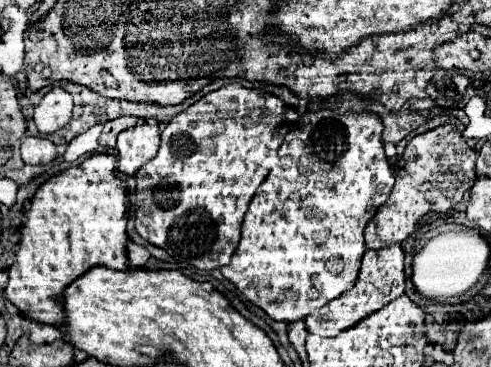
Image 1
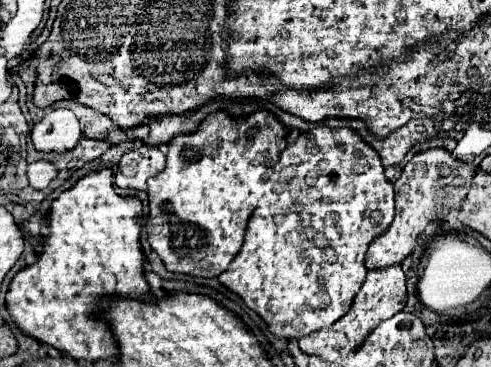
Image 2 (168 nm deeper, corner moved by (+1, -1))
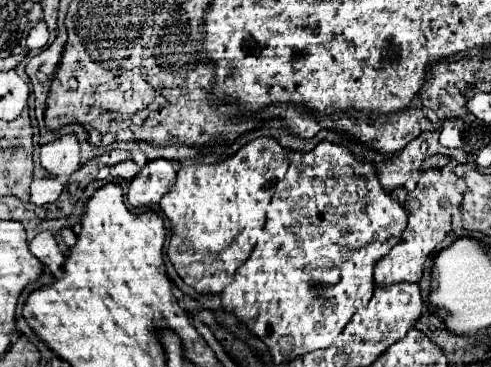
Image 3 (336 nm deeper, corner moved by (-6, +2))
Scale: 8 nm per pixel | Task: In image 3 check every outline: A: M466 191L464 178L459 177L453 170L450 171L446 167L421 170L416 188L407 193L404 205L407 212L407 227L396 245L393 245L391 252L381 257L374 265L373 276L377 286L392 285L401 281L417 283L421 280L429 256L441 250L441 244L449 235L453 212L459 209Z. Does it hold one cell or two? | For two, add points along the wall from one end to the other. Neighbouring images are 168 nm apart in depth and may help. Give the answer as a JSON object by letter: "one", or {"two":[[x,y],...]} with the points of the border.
{"A":"one"}

